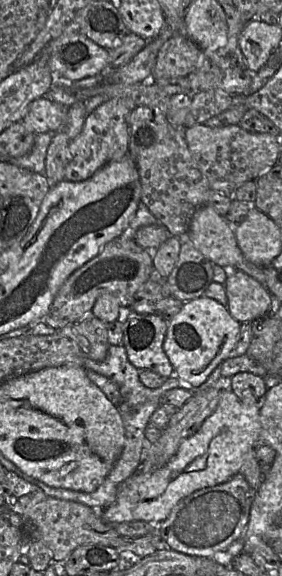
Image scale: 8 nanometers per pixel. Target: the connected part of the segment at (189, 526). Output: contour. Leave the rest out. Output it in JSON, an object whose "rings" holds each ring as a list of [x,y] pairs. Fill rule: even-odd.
{"rings":[[[238,473],[224,483],[202,488],[181,499],[168,517],[156,525],[156,532],[165,548],[185,555],[211,558],[217,553],[225,553],[231,544],[244,538],[256,493],[257,490]]]}

